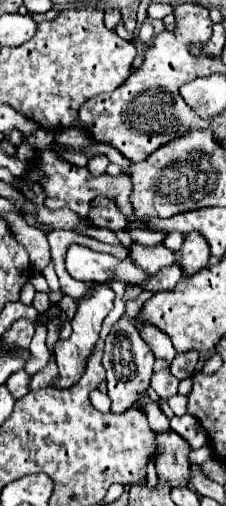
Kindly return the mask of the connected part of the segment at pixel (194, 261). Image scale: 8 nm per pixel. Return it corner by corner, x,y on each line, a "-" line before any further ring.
197,231
185,235
185,243
179,253
179,265
183,267
183,273
189,277
199,269
203,269
207,261
209,261
209,245
205,243
205,239
201,239

